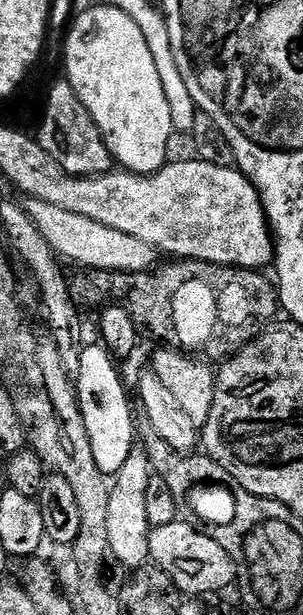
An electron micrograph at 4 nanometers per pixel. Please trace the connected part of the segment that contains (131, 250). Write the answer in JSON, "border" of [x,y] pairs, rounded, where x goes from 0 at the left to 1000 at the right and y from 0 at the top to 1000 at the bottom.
{"border":[[[92,324],[86,335],[112,366],[139,372],[139,385],[152,385],[201,423],[267,428],[264,434],[277,437],[459,444],[485,442],[518,426],[515,403],[482,398],[482,392],[455,392],[455,385],[389,379],[389,372],[363,372],[350,366],[323,366],[323,359],[271,353],[271,346],[231,346],[231,340],[191,340],[191,333],[122,324]]]}

